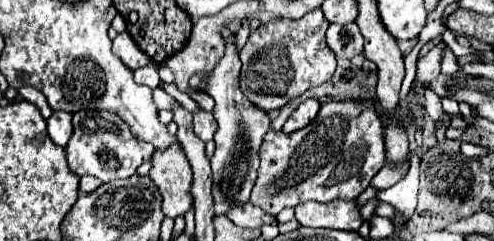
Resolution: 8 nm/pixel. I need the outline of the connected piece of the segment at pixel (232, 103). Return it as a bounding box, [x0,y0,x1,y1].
[189,35,269,215]

